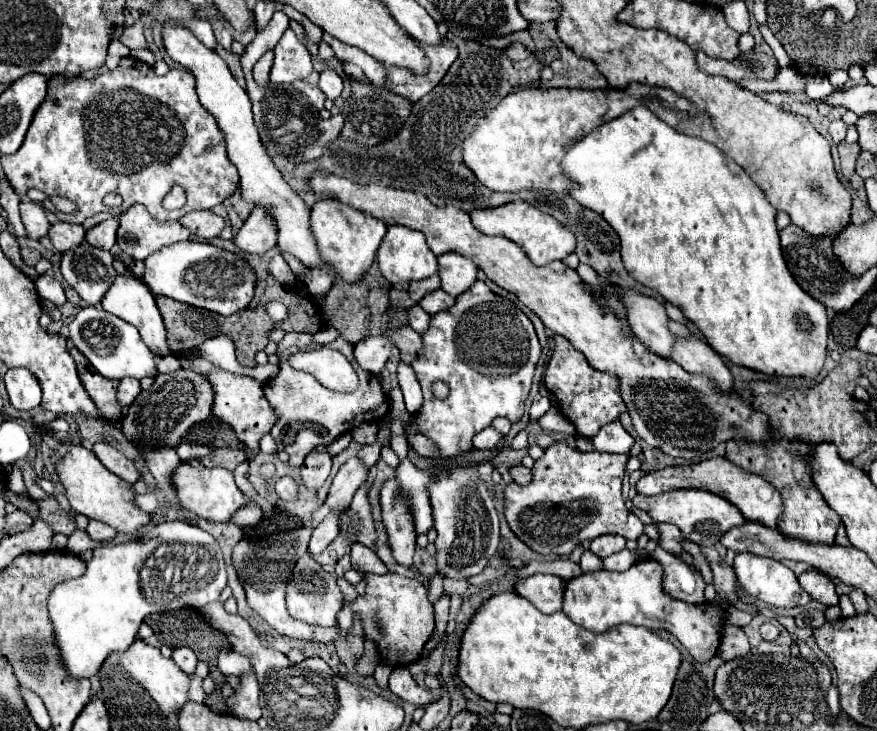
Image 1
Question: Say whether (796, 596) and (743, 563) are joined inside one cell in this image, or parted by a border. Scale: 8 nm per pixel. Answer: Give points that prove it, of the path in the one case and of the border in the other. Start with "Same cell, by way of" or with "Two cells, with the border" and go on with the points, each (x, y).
Same cell, by way of (788, 599), (754, 584), (744, 576)

